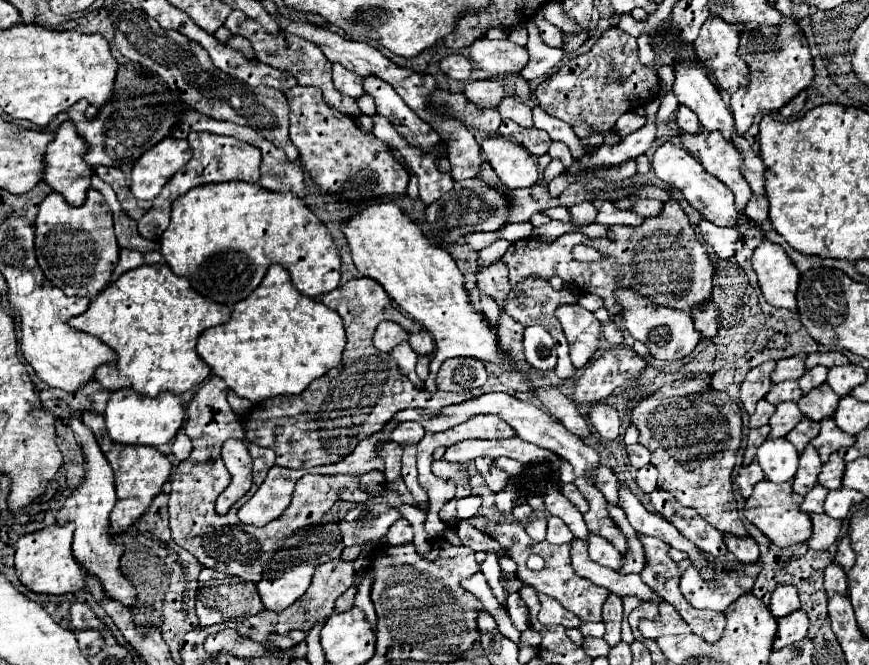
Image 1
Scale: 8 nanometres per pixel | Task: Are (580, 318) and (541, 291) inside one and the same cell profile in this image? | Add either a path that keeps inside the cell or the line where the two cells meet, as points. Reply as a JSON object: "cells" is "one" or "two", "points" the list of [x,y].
{"cells":"two","points":[[577,368],[570,360],[569,342],[563,333],[556,310],[563,305],[578,304]]}

